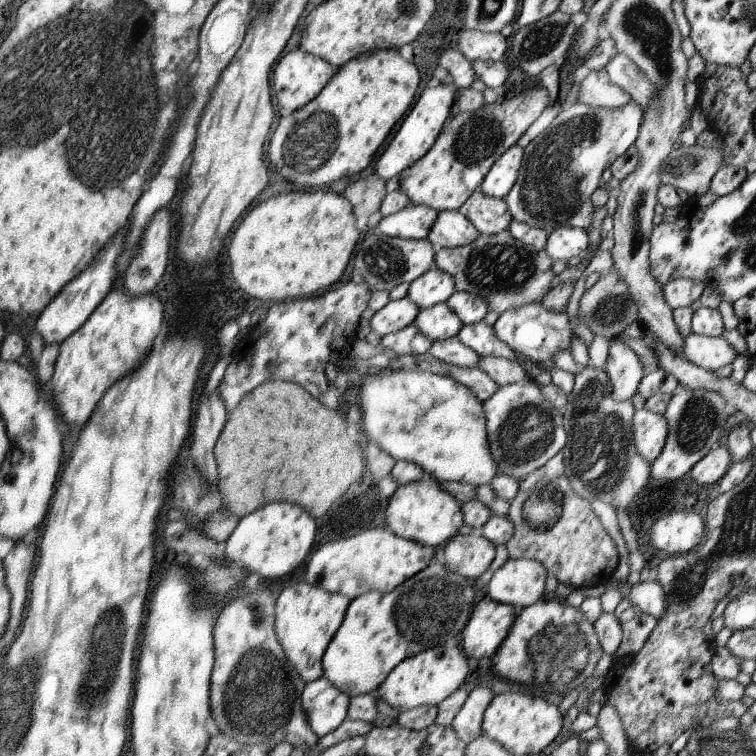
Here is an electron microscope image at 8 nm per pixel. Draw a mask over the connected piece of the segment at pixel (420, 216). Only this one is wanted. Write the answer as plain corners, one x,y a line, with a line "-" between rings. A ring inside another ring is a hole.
426,205
405,206
394,214
385,216
376,226
376,230
385,236
404,240
424,240
432,228
438,211

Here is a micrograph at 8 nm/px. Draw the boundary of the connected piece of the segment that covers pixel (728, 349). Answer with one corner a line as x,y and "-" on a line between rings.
692,332
684,339
684,357
700,368
716,372
732,364
737,352
722,335
707,337

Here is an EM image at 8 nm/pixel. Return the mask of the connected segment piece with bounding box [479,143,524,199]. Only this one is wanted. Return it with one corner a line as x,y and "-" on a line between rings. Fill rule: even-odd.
517,143
510,146
492,165
479,188
492,198
504,199
516,184
524,149

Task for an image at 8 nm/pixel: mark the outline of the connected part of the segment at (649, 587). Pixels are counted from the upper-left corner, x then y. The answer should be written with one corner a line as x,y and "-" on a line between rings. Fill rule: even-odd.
657,580
635,584
626,598
632,600
632,604
641,608
642,612
650,614
657,620
660,620
666,612
666,594

